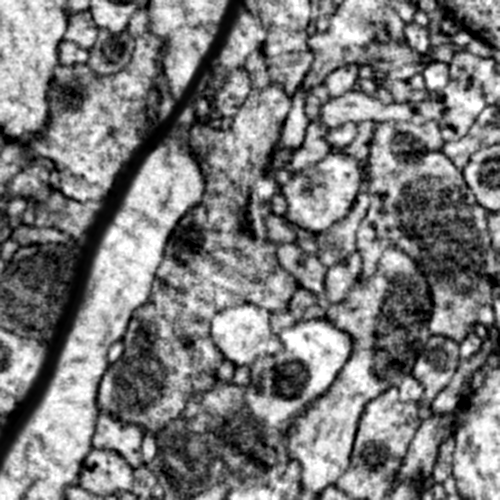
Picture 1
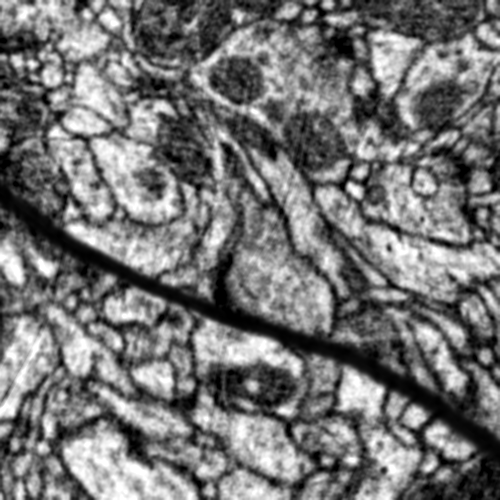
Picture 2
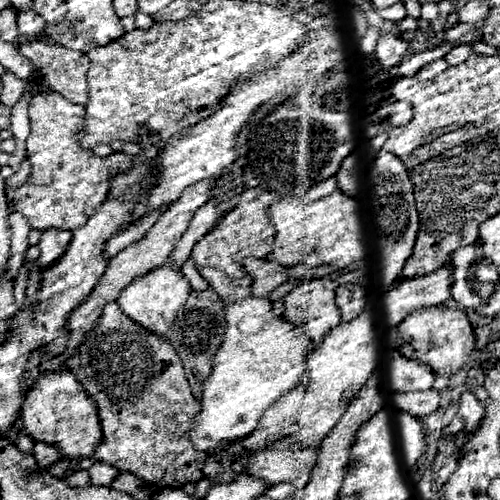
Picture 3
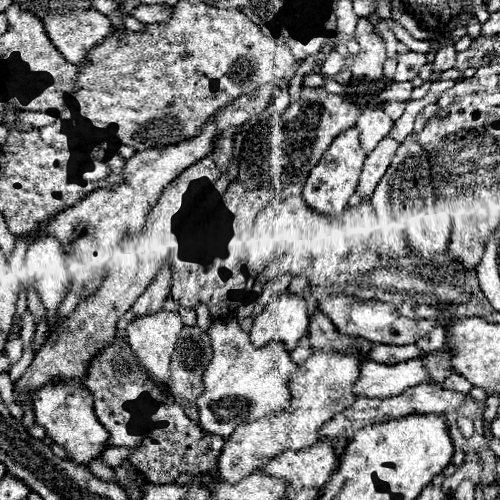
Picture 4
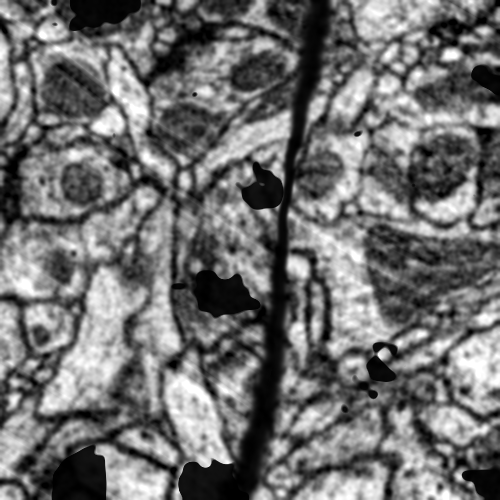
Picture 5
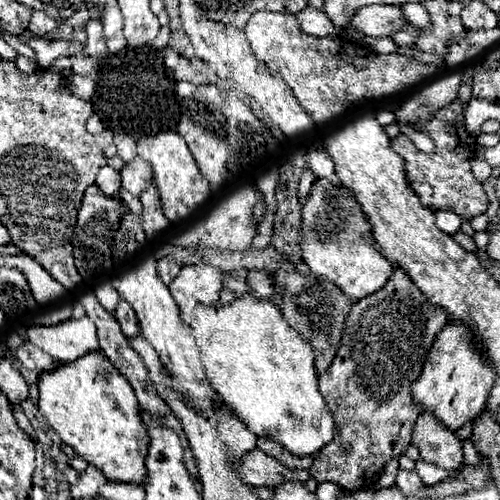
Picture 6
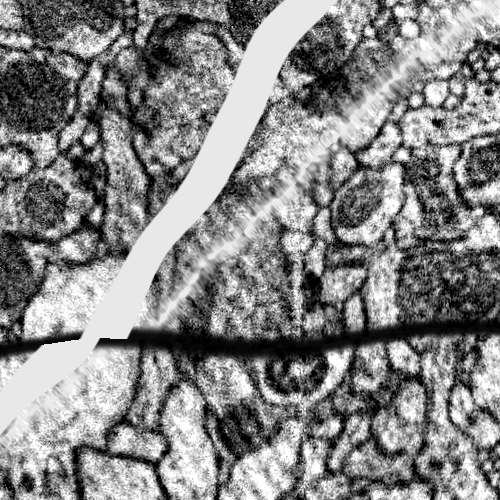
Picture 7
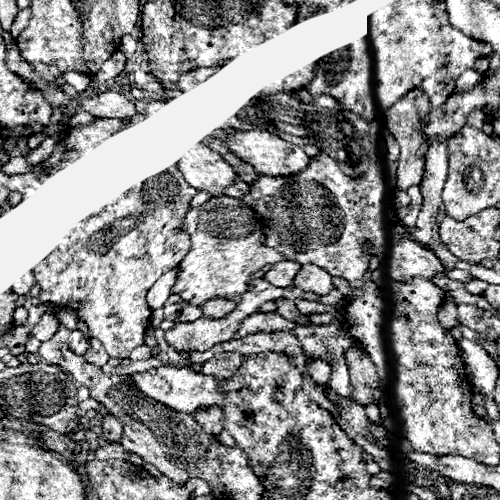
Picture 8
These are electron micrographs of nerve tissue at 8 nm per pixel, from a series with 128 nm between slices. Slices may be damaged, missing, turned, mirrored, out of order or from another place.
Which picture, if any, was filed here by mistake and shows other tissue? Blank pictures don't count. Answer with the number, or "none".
8

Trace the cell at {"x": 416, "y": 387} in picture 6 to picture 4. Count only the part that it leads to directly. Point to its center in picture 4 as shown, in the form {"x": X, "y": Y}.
{"x": 67, "y": 412}

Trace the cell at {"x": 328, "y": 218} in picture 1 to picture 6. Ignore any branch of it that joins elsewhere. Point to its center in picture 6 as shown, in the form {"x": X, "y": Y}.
{"x": 185, "y": 197}

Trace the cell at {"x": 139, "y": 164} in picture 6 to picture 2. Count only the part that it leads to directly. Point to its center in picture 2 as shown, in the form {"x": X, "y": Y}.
{"x": 70, "y": 153}

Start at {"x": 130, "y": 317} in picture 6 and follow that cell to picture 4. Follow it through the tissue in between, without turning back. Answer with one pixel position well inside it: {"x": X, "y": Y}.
{"x": 384, "y": 354}

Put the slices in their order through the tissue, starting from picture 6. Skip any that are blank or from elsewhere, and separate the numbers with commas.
6, 3, 4, 2, 5, 7, 1

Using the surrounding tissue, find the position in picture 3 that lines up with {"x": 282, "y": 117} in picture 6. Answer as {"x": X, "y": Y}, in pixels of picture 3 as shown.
{"x": 241, "y": 91}

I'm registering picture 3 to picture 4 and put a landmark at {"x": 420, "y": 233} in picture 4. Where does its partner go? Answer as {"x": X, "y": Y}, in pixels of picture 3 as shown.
{"x": 389, "y": 239}

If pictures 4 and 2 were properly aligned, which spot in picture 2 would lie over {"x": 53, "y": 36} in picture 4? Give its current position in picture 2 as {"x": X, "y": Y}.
{"x": 434, "y": 44}

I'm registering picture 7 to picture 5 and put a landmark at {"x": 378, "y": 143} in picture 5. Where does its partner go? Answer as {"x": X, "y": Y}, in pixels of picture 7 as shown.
{"x": 416, "y": 161}

